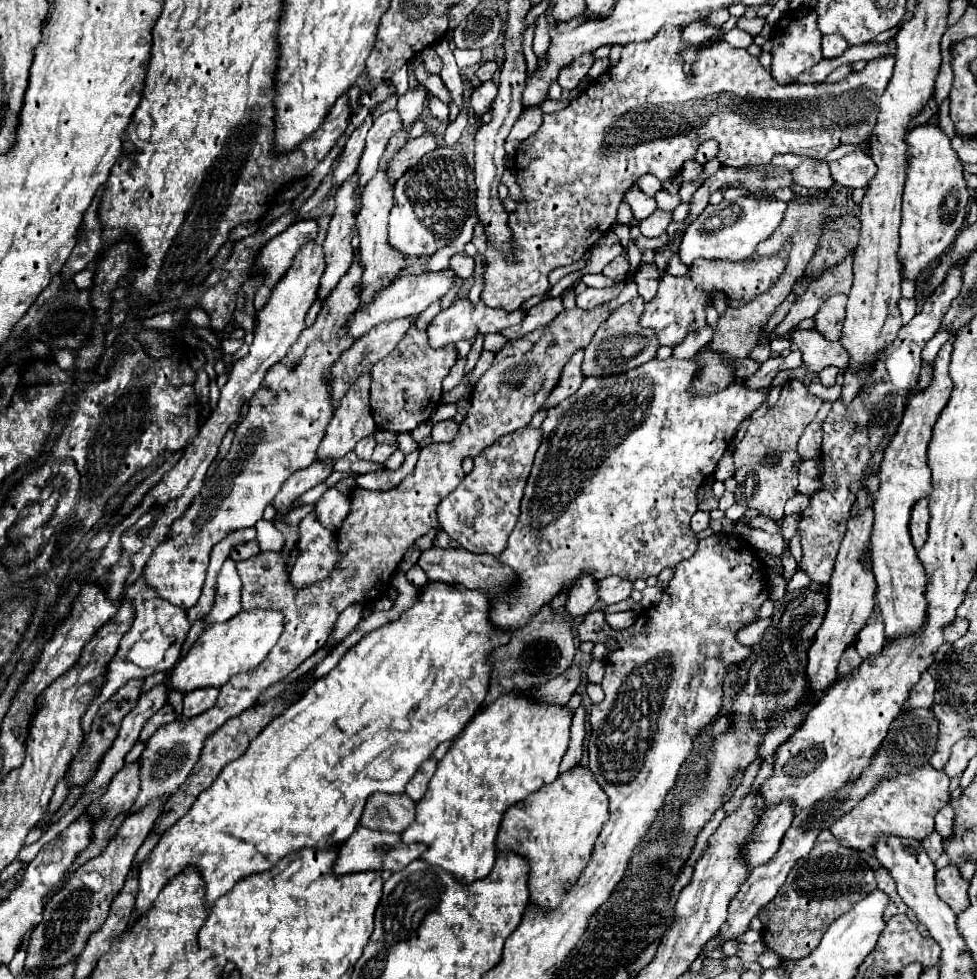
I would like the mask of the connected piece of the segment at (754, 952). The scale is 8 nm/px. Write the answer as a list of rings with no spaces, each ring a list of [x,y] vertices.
[[[756,941],[754,945],[744,945],[744,943],[738,943],[738,957],[742,959],[742,961],[756,961],[758,959],[758,955],[766,949],[766,945],[764,945],[764,941]]]

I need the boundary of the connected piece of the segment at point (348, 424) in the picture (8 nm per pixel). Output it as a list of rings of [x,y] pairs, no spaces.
[[[362,375],[356,383],[350,385],[346,397],[340,401],[340,407],[334,411],[334,417],[326,429],[326,435],[318,447],[318,459],[320,461],[326,461],[326,459],[338,461],[346,453],[350,453],[362,437],[368,437],[376,431],[376,425],[374,425],[374,419],[370,413],[368,393],[370,393],[370,375]]]

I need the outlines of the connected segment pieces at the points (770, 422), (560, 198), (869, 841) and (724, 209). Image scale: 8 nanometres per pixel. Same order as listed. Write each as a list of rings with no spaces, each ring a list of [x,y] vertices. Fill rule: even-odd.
[[[800,381],[786,383],[782,387],[778,403],[764,417],[750,421],[744,439],[734,451],[734,479],[738,481],[736,501],[746,505],[748,509],[762,511],[762,515],[770,519],[780,519],[786,501],[798,493],[798,471],[794,469],[794,463],[798,459],[796,445],[822,405],[820,397],[808,391],[802,393],[802,389],[808,387]]]
[[[666,25],[666,29],[660,29],[652,41],[624,45],[622,55],[622,75],[614,73],[620,69],[618,65],[610,69],[610,73],[598,77],[568,107],[544,115],[540,129],[518,147],[514,157],[516,181],[526,203],[518,203],[518,211],[510,213],[508,219],[508,227],[512,229],[512,248],[500,252],[487,245],[485,279],[480,295],[486,305],[518,309],[528,297],[546,295],[550,271],[576,263],[606,231],[612,229],[624,193],[640,175],[652,173],[660,181],[678,175],[682,163],[692,159],[698,145],[706,139],[718,141],[718,161],[728,167],[768,165],[776,153],[794,153],[822,161],[838,145],[862,143],[876,127],[880,97],[886,91],[894,69],[894,57],[880,57],[868,61],[862,71],[850,73],[846,79],[832,85],[780,85],[758,59],[748,55],[746,49],[730,47],[724,39],[694,45],[682,39],[680,25]],[[692,47],[698,49],[694,61],[694,67],[698,67],[698,71],[694,71],[698,81],[694,85],[686,81],[682,71],[684,61],[680,57]]]
[[[932,765],[914,769],[908,775],[896,775],[890,779],[882,779],[878,787],[864,797],[848,815],[840,817],[832,827],[830,833],[836,839],[848,841],[854,849],[874,855],[876,839],[882,835],[896,835],[904,839],[922,841],[934,831],[934,817],[936,813],[950,803],[950,777],[946,773],[936,771]]]
[[[754,195],[736,197],[736,201],[722,201],[718,205],[708,205],[702,215],[686,229],[684,239],[680,243],[680,257],[690,267],[698,257],[704,259],[726,259],[726,261],[744,261],[748,259],[756,245],[768,239],[774,229],[780,225],[786,203],[774,197],[762,195],[756,199]]]

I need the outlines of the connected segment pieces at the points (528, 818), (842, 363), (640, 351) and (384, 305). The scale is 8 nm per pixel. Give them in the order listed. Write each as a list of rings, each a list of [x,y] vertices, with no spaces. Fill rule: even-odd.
[[[584,765],[560,773],[554,783],[544,785],[538,793],[532,793],[526,801],[512,805],[504,813],[496,847],[498,851],[516,851],[530,859],[532,871],[528,887],[534,905],[544,909],[558,907],[570,885],[578,881],[590,861],[594,841],[608,815],[608,797]]]
[[[794,331],[792,343],[798,345],[798,349],[804,355],[804,367],[806,371],[820,373],[824,367],[838,367],[840,371],[846,369],[850,363],[850,357],[846,349],[842,349],[842,343],[824,339],[818,331]]]
[[[634,297],[632,301],[620,305],[618,309],[612,311],[612,315],[598,327],[592,343],[584,349],[586,357],[582,363],[582,371],[586,377],[608,377],[616,373],[626,373],[650,359],[656,357],[658,351],[658,337],[654,337],[654,329],[644,329],[638,325],[638,317],[642,315],[644,301],[642,297]]]
[[[444,269],[440,273],[420,273],[420,275],[408,275],[402,273],[398,275],[388,287],[382,287],[380,291],[376,291],[376,295],[372,297],[370,303],[362,305],[348,321],[348,335],[352,339],[364,337],[372,327],[380,325],[380,323],[388,323],[394,319],[402,319],[402,317],[414,317],[420,315],[430,303],[440,301],[446,291],[452,287],[456,273],[452,269]]]

